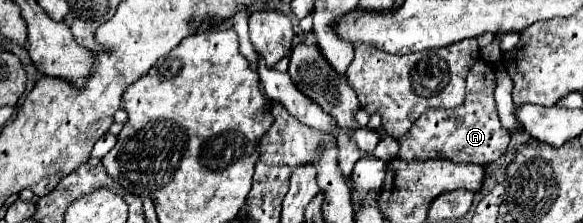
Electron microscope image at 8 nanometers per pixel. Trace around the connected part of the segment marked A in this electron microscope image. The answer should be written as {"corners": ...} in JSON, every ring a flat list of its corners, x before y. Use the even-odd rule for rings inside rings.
{"corners":[[478,62,468,74,466,86,466,100,462,106,452,110,428,110,422,114,408,130,400,142,400,150,396,154,398,160,432,160,444,158,452,162,466,162,466,164,490,164,498,160,510,144,510,132,502,128,496,112,494,102,494,72,484,62]]}

